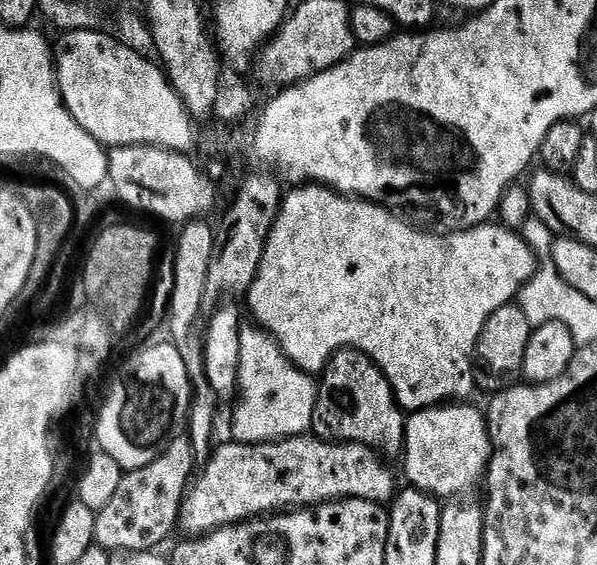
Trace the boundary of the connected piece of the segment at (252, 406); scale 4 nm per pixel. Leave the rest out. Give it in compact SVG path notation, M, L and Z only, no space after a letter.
M258 324L244 325L239 389L230 437L236 442L257 443L306 435L311 430L316 397L316 379L289 360L278 340Z

